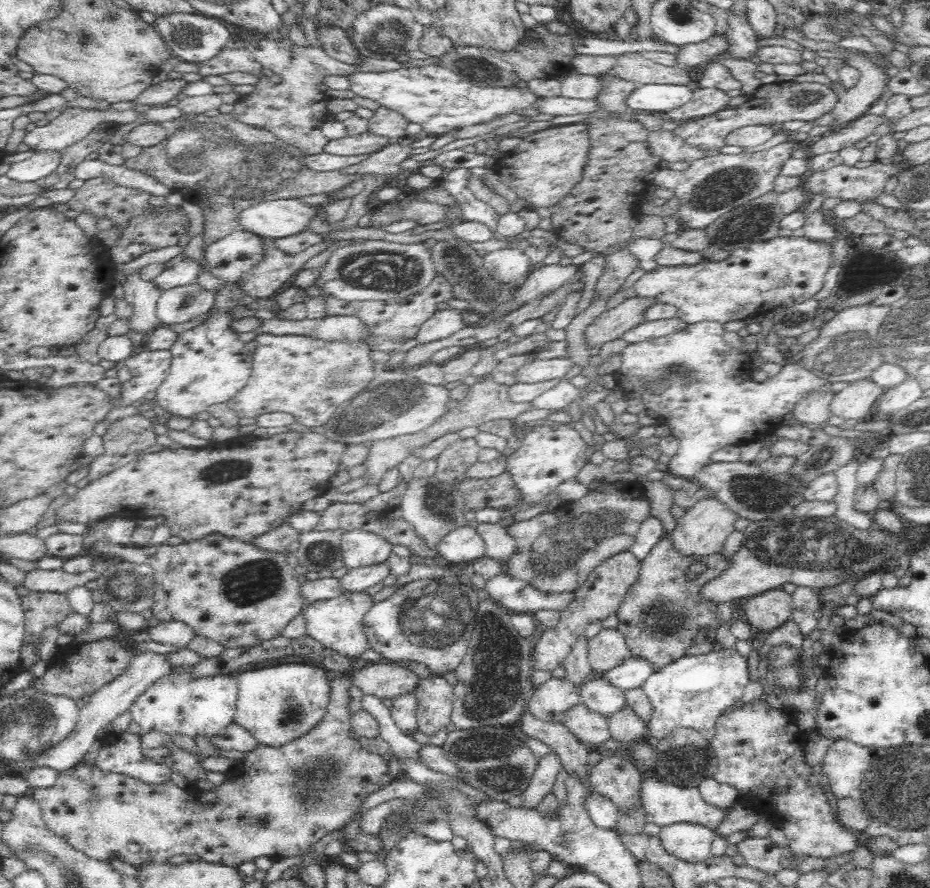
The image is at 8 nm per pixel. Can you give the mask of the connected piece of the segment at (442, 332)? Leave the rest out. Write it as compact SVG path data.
M452 308L452 310L442 310L436 312L432 318L422 324L415 339L418 344L424 344L448 338L451 334L465 328L462 311Z

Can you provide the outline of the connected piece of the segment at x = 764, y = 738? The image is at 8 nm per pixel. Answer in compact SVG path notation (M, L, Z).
M764 698L755 700L742 708L722 714L715 725L715 736L710 742L717 759L716 773L712 778L717 782L730 784L736 788L739 795L738 803L742 806L751 806L754 810L763 813L773 825L777 825L784 832L790 850L802 858L820 857L829 860L842 853L853 853L861 843L854 832L843 827L828 802L822 788L808 786L812 769L807 765L803 754L802 742L798 736L802 734L797 720L791 712L782 712L771 708Z

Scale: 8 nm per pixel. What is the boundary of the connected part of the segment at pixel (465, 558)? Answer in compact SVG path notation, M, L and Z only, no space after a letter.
M467 525L452 529L435 544L437 557L448 564L471 563L486 555L484 539Z

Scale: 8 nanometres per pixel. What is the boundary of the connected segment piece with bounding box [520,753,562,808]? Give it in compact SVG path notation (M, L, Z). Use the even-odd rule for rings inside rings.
M550 753L540 758L528 789L521 795L520 807L536 808L544 800L544 796L552 792L557 775L561 771L561 761L556 754Z

